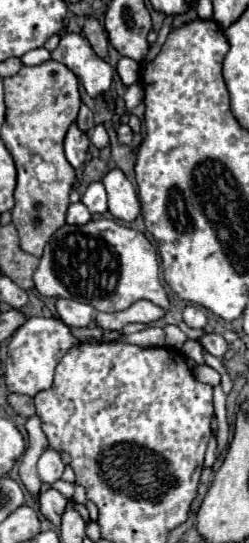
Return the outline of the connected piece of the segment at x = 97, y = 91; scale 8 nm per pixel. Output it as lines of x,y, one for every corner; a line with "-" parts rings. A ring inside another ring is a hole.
63,35
57,49
51,51
51,57
59,63
65,63
79,77
91,97
101,97
111,87
113,67
97,57
87,39
83,39
81,35

